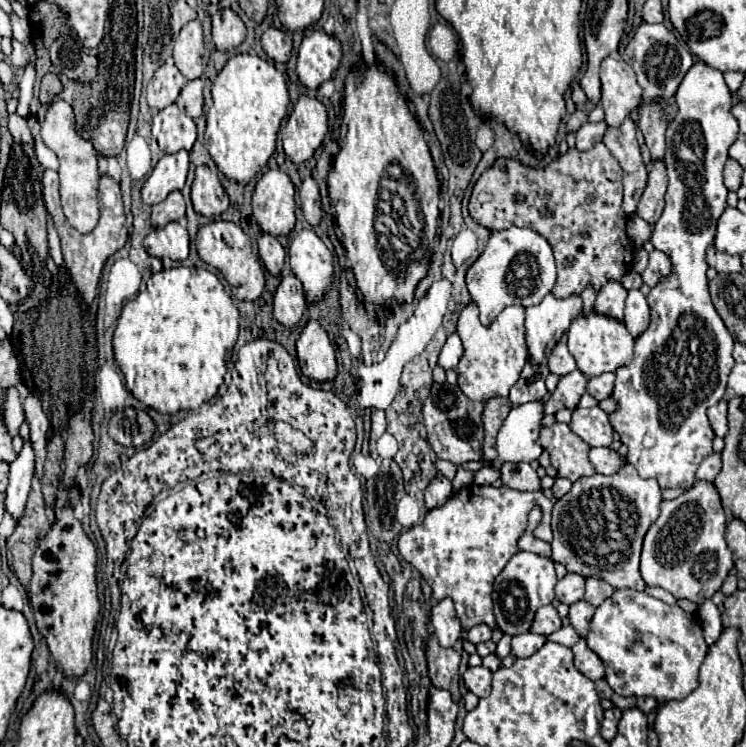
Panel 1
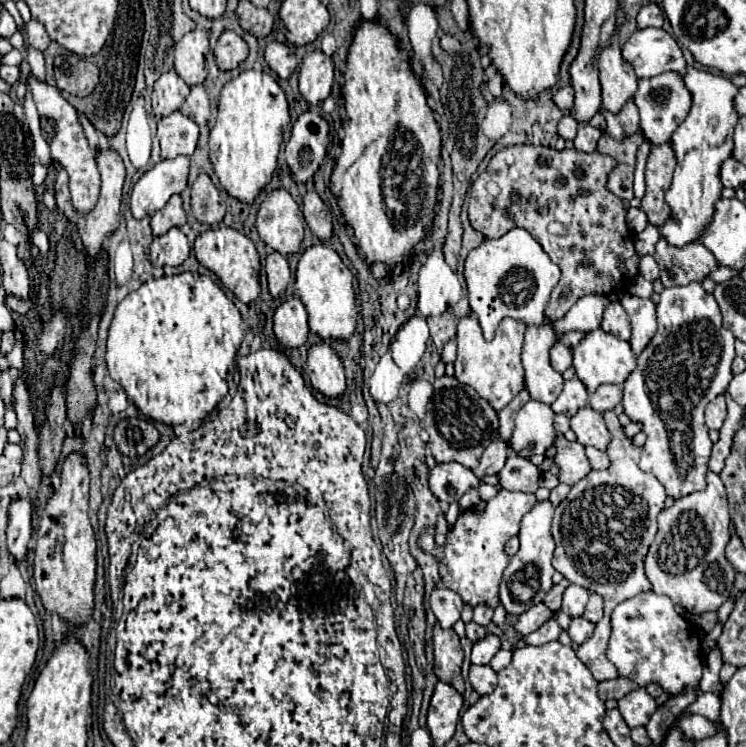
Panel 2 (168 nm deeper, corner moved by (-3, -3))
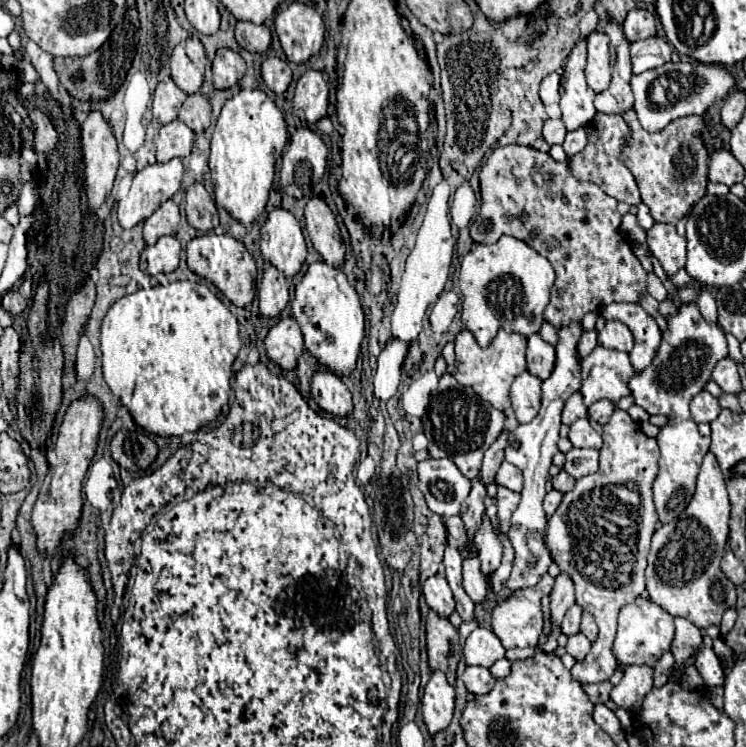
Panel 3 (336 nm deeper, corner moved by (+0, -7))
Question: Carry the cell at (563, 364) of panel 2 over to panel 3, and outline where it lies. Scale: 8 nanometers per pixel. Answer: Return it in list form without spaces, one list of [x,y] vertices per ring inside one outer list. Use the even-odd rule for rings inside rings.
[[[539,333],[527,339],[527,371],[539,379],[547,379],[555,365],[555,349],[541,339]]]

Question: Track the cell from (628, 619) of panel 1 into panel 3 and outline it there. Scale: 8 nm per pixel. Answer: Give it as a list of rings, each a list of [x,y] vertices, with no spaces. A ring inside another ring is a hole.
[[[637,597],[633,603],[627,603],[619,611],[619,625],[617,625],[617,637],[613,643],[613,653],[619,663],[627,665],[655,665],[655,661],[661,657],[663,651],[669,651],[669,645],[675,635],[673,617],[663,611],[657,603],[649,603],[645,597]]]

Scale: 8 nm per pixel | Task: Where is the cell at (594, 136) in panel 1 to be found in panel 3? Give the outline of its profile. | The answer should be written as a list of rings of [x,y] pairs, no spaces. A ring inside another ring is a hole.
[[[575,129],[575,131],[569,131],[565,141],[563,141],[563,149],[565,153],[571,157],[579,151],[583,151],[583,147],[587,145],[587,135],[585,135],[585,129]]]

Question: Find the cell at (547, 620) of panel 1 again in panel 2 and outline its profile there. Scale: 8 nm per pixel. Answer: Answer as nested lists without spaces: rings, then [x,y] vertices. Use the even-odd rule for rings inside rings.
[[[538,603],[534,607],[530,607],[526,613],[522,613],[518,617],[518,623],[516,623],[516,631],[522,633],[522,635],[528,635],[536,629],[540,629],[546,621],[550,621],[554,617],[554,613],[544,605],[544,603]]]

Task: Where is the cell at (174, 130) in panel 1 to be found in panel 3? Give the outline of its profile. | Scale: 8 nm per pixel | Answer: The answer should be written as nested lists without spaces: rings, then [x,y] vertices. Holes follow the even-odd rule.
[[[171,121],[161,127],[157,137],[157,161],[167,163],[173,157],[187,157],[191,153],[195,133],[183,121]]]

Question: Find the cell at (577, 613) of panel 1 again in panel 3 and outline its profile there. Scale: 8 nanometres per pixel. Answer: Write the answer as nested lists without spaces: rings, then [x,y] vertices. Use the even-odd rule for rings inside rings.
[[[577,633],[577,635],[571,635],[569,637],[569,643],[567,643],[567,653],[575,659],[575,661],[583,661],[583,657],[589,653],[591,649],[591,641],[583,635],[583,633]]]

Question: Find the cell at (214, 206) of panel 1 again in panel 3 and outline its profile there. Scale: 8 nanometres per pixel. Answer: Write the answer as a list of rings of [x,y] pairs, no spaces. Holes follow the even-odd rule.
[[[193,183],[187,189],[187,221],[191,227],[195,227],[197,231],[211,231],[219,225],[219,215],[215,209],[213,199],[209,197],[209,193],[205,191],[205,187],[201,183]]]

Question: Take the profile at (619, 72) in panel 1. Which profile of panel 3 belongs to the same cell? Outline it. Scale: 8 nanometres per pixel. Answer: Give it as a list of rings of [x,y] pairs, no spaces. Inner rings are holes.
[[[593,31],[587,37],[587,67],[585,67],[585,77],[589,87],[595,93],[601,93],[609,87],[611,83],[611,47],[609,47],[609,37],[605,33]]]

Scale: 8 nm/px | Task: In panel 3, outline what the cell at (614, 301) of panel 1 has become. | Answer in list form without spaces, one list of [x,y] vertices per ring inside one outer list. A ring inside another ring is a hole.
[[[607,321],[603,331],[599,331],[599,343],[607,349],[631,353],[635,341],[633,341],[633,335],[627,329],[627,325],[623,325],[621,321]]]

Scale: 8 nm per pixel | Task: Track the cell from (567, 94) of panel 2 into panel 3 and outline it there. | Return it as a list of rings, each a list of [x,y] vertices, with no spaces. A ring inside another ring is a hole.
[[[555,71],[555,73],[547,75],[547,77],[541,81],[539,93],[541,93],[541,101],[543,101],[545,105],[553,105],[553,103],[559,101],[559,77],[561,77],[561,75]]]

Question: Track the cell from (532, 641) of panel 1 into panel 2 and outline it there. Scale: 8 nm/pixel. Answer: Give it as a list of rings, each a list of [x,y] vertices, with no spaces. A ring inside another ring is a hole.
[[[554,617],[554,619],[548,621],[546,625],[542,625],[538,631],[526,635],[526,637],[524,637],[524,643],[526,643],[526,645],[534,645],[534,647],[536,647],[536,645],[546,645],[546,643],[550,643],[550,641],[558,641],[560,633],[562,633],[562,629],[558,627],[556,617]]]

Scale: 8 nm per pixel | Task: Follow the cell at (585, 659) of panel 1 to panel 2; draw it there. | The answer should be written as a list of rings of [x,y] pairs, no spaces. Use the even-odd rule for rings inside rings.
[[[606,411],[604,419],[612,433],[612,441],[606,449],[612,465],[604,471],[590,471],[578,481],[556,507],[552,521],[552,537],[556,541],[554,569],[570,583],[604,597],[604,617],[596,623],[592,637],[576,651],[596,681],[618,677],[616,667],[606,659],[610,613],[618,603],[650,591],[650,581],[644,575],[644,557],[656,535],[656,515],[664,509],[666,499],[664,485],[652,473],[640,471],[638,461],[642,449],[634,447],[632,439],[624,435],[614,411]]]

